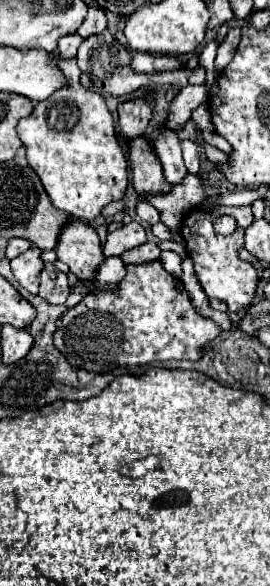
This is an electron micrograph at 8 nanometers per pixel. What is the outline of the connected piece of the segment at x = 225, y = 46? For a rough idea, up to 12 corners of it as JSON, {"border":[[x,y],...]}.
{"border":[[230,28],[217,50],[214,68],[221,72],[233,59],[241,28]]}

